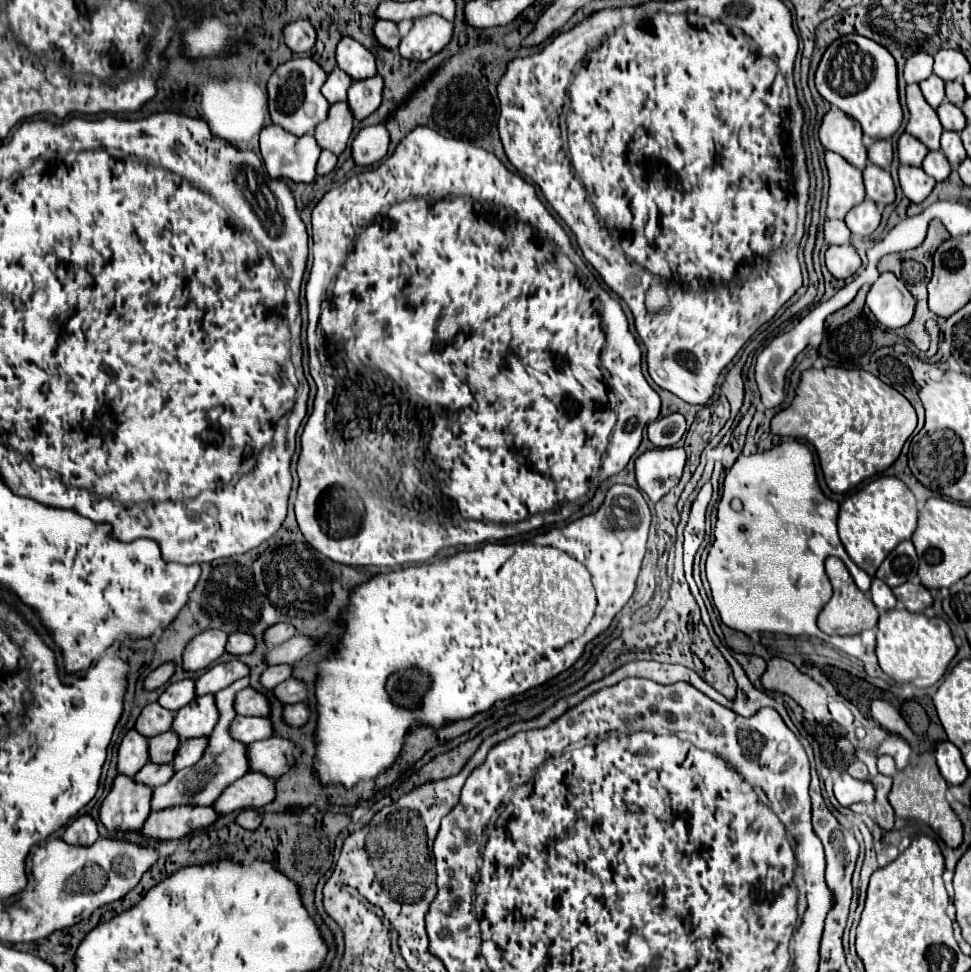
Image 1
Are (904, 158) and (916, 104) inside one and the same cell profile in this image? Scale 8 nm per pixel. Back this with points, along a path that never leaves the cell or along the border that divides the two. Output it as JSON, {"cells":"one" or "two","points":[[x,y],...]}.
{"cells":"two","points":[[906,132],[913,135],[913,137],[919,139],[919,141],[921,141],[923,145],[926,145],[930,150]]}

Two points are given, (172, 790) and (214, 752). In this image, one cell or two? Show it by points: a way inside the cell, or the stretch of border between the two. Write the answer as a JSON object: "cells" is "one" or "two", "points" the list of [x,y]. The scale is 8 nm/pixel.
{"cells":"one","points":[[202,783]]}

